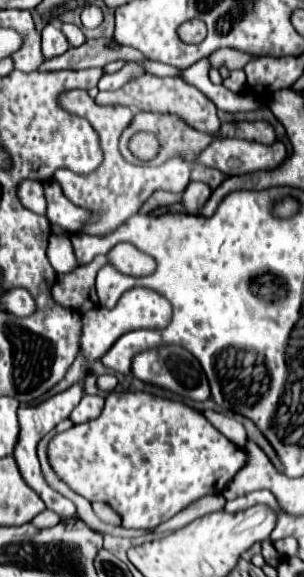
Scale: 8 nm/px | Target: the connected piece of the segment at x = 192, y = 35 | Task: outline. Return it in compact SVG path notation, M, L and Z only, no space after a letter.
M192 19L179 26L178 35L187 44L198 44L207 35L207 27L202 20Z

